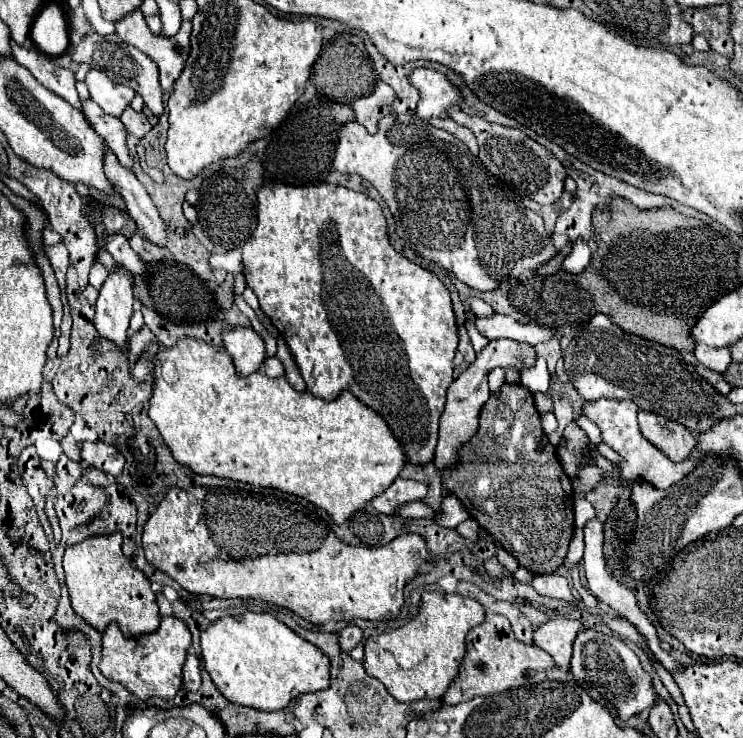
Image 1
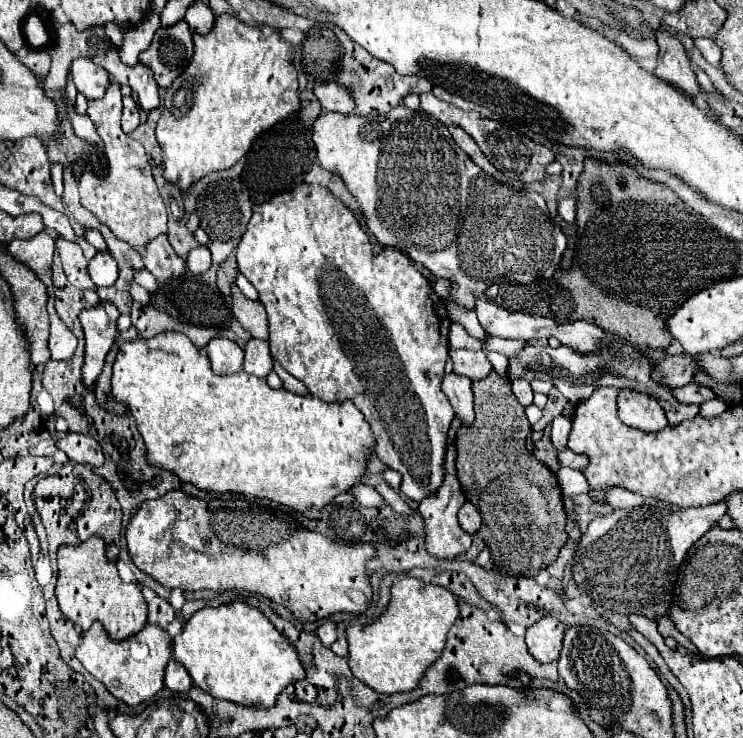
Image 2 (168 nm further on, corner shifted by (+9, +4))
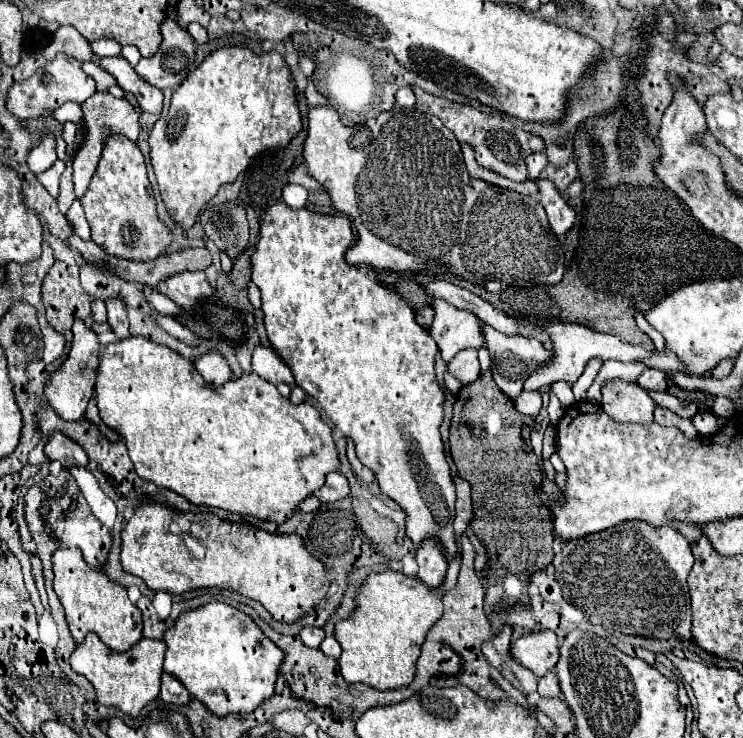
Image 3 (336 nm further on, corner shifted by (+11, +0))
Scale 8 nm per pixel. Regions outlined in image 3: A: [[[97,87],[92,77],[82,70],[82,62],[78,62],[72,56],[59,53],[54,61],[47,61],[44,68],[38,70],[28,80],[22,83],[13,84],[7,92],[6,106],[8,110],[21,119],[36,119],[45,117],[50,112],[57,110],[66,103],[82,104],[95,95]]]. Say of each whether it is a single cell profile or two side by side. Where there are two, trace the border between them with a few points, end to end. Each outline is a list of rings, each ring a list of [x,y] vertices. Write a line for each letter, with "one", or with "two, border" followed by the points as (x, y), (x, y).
A: one

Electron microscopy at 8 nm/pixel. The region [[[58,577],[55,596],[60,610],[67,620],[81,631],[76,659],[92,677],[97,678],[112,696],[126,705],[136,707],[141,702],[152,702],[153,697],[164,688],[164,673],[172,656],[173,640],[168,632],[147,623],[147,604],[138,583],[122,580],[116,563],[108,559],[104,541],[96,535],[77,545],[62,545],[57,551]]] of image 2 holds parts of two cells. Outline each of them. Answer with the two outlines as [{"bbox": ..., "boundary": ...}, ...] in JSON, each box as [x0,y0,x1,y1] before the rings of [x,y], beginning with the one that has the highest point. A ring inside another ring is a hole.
[{"bbox":[55,535,147,642],"boundary":[[[96,535],[77,545],[62,545],[57,551],[58,577],[56,581],[55,596],[58,599],[60,610],[67,620],[75,624],[81,633],[92,627],[94,622],[102,623],[111,640],[120,642],[140,632],[147,623],[147,604],[142,597],[141,586],[138,583],[122,580],[116,569],[116,563],[108,559],[104,541]]]},{"bbox":[76,622,173,707],"boundary":[[[100,622],[82,633],[76,648],[76,659],[92,677],[97,678],[112,696],[126,705],[136,707],[141,702],[152,702],[153,697],[164,688],[164,673],[172,656],[173,640],[168,632],[146,623],[136,635],[120,640],[111,640]]]}]

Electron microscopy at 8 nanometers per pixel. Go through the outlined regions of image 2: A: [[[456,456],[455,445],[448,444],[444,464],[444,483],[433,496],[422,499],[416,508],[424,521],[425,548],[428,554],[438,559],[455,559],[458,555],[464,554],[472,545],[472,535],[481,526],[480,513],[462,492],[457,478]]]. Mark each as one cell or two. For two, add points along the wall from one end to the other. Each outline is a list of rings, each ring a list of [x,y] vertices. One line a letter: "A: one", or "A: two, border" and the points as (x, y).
A: two, border (466, 498), (457, 510), (456, 516), (458, 524), (471, 535)

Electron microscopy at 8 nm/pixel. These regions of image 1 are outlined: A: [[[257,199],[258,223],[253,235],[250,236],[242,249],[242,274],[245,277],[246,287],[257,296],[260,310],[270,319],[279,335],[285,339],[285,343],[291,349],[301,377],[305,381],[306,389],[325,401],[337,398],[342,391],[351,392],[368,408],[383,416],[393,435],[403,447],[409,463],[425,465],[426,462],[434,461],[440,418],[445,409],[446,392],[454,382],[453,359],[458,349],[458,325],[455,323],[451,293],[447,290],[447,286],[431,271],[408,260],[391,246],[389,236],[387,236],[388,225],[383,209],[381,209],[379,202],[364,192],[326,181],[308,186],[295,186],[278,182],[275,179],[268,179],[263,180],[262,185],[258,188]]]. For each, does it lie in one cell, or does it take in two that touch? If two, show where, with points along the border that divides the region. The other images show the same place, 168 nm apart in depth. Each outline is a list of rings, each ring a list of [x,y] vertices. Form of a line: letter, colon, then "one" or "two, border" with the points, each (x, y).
A: one

